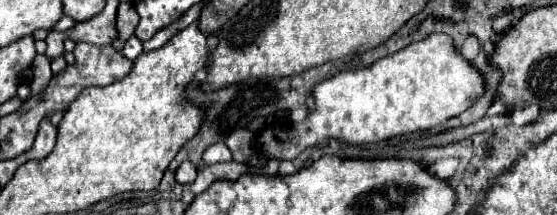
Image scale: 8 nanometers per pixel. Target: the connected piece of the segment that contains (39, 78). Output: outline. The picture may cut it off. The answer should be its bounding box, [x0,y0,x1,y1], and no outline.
[30,54,53,96]

